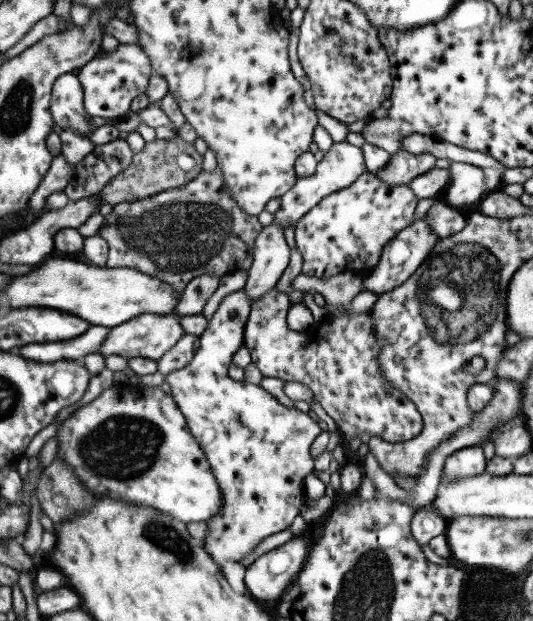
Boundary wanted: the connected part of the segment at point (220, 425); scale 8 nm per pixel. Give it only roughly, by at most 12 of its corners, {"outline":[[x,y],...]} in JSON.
{"outline":[[223,296],[164,376],[220,489],[219,568],[307,499],[307,413],[228,377],[249,297]]}

